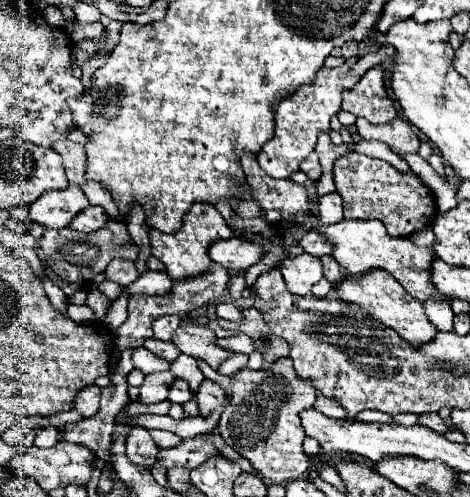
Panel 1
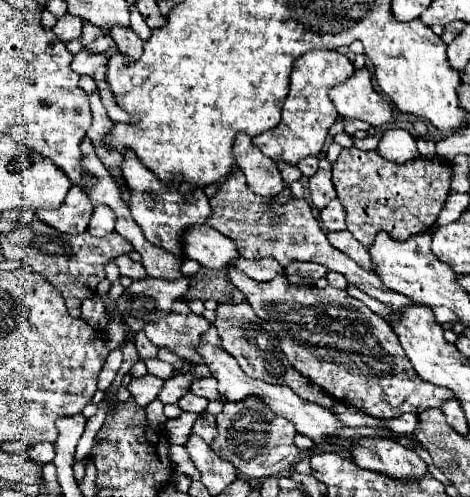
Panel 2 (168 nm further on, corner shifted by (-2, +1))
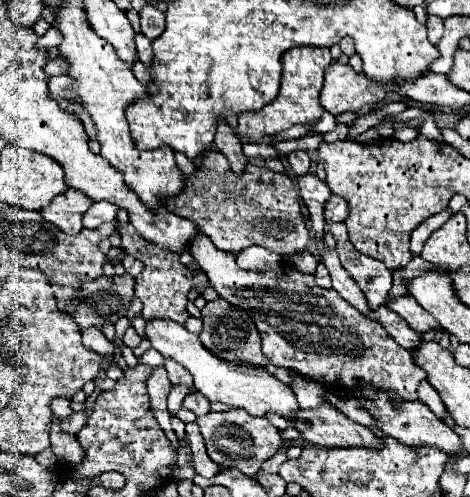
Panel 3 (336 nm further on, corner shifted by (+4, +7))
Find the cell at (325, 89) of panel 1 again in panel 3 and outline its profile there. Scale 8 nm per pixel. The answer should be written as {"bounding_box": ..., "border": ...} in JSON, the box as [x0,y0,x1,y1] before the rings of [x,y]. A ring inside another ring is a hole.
{"bounding_box":[237,46,333,140],"border":[[[297,46],[297,48],[287,50],[283,54],[283,78],[281,78],[281,90],[279,90],[277,98],[259,112],[239,114],[237,116],[239,118],[239,126],[237,126],[239,134],[247,136],[251,140],[263,140],[263,138],[271,138],[277,132],[287,130],[295,124],[305,124],[311,130],[313,124],[325,112],[323,106],[319,104],[319,92],[321,92],[321,86],[323,86],[323,72],[327,70],[327,66],[331,62],[333,60],[331,60],[329,48]]]}

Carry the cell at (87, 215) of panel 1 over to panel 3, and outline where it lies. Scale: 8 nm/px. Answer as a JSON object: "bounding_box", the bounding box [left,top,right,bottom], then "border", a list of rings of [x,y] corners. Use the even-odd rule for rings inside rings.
{"bounding_box":[83,202,117,228],"border":[[[93,202],[91,208],[83,214],[83,226],[85,228],[97,228],[103,222],[115,222],[117,206],[109,202]]]}

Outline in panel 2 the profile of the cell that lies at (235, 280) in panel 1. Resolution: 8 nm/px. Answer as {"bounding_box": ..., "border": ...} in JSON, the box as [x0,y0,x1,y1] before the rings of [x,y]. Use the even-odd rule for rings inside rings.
{"bounding_box":[235,258,283,282],"border":[[[239,258],[235,262],[235,266],[247,274],[249,278],[257,280],[257,282],[265,282],[265,280],[271,280],[275,278],[277,274],[283,272],[283,266],[279,266],[279,262],[271,260],[271,258],[261,258],[261,260],[245,260],[245,258]]]}

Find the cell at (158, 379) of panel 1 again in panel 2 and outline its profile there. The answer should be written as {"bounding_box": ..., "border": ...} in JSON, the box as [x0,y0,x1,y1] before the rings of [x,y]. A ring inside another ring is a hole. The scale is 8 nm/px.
{"bounding_box":[157,364,211,404],"border":[[[197,364],[197,366],[195,366],[191,372],[187,372],[187,374],[177,372],[177,374],[173,374],[171,378],[167,378],[167,380],[163,382],[163,388],[161,388],[161,392],[157,394],[157,398],[159,398],[163,404],[177,402],[177,400],[189,390],[191,382],[195,382],[195,380],[199,380],[199,378],[203,378],[203,376],[211,376],[211,372],[207,370],[207,366],[203,366],[203,364]]]}

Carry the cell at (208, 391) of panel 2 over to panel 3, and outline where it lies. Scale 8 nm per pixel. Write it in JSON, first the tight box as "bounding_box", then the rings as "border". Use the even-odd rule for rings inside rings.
{"bounding_box":[163,358,193,388],"border":[[[165,358],[163,368],[167,370],[171,384],[185,384],[185,386],[193,388],[193,378],[191,378],[191,376],[189,376],[189,372],[187,372],[185,368],[181,368],[177,362],[173,362],[173,360]]]}

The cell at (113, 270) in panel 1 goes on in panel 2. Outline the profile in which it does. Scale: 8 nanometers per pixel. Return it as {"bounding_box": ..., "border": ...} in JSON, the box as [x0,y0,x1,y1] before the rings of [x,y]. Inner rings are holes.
{"bounding_box":[115,256,147,280],"border":[[[119,256],[119,258],[115,260],[115,264],[119,266],[121,276],[127,276],[127,278],[131,278],[131,280],[143,280],[143,278],[147,276],[145,270],[143,270],[143,264],[131,260],[129,256]]]}

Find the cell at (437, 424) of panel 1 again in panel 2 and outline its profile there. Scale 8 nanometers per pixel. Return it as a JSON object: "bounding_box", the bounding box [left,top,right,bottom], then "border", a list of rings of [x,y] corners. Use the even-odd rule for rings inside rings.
{"bounding_box":[385,414,419,434],"border":[[[403,414],[395,420],[387,420],[385,426],[399,434],[411,434],[411,432],[415,432],[415,426],[419,426],[419,418],[415,414]]]}

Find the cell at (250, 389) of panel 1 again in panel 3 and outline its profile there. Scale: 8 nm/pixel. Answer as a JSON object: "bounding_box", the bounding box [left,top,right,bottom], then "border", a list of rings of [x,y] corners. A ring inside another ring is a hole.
{"bounding_box":[197,408,283,476],"border":[[[231,408],[229,412],[209,412],[209,416],[197,418],[197,424],[205,438],[209,458],[221,468],[237,468],[247,476],[255,476],[261,464],[283,444],[279,430],[271,426],[269,420],[261,416],[249,416],[245,410],[237,408]]]}

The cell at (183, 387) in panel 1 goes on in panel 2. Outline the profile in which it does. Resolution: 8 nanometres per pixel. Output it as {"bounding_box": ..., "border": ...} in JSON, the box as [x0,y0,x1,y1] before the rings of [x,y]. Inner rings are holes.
{"bounding_box":[179,392,207,414],"border":[[[187,392],[183,398],[179,398],[179,408],[185,410],[185,412],[195,412],[195,414],[201,414],[205,408],[207,408],[207,398],[199,398],[197,394],[191,394]]]}

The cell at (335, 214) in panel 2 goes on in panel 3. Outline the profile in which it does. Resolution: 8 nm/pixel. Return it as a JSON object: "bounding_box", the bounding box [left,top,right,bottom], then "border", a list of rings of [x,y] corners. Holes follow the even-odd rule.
{"bounding_box":[325,196,349,224],"border":[[[331,196],[325,204],[325,220],[327,224],[333,224],[333,222],[343,222],[349,214],[349,204],[347,200],[339,198],[339,196]]]}

